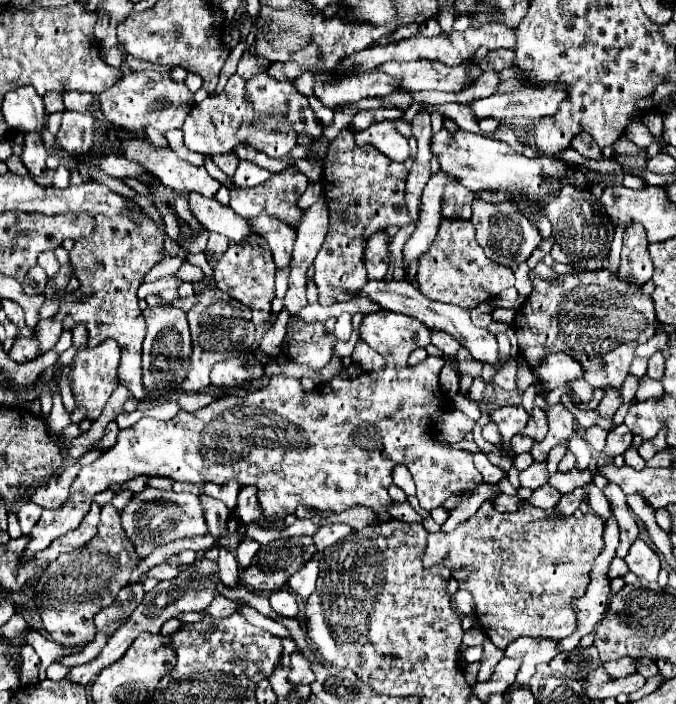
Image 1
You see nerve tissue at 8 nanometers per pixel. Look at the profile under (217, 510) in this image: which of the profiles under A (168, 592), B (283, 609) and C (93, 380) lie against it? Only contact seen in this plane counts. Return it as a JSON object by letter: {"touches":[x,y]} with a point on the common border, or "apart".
{"A":"apart","B":"apart","C":"apart"}

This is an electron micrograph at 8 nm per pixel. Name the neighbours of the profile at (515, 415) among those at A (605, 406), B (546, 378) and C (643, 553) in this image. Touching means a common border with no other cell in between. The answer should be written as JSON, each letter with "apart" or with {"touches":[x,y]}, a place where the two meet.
{"A":"apart","B":"apart","C":"apart"}

